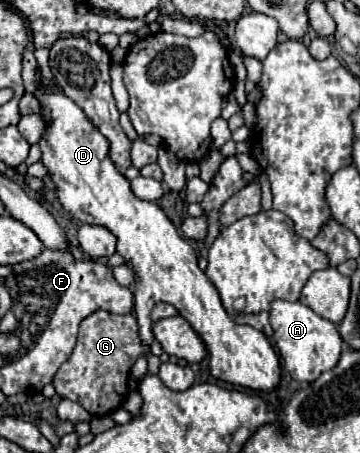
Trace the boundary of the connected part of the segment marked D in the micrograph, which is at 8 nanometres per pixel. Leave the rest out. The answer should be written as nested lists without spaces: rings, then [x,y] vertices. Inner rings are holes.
[[[37,70],[37,82],[39,86],[35,90],[35,98],[41,104],[41,118],[51,120],[51,126],[39,140],[43,154],[41,162],[57,186],[61,206],[73,218],[83,224],[105,226],[115,234],[117,252],[123,256],[127,266],[133,266],[137,276],[133,298],[141,338],[143,324],[147,324],[147,314],[151,314],[151,298],[155,302],[167,302],[175,306],[183,318],[187,318],[205,342],[213,376],[223,382],[271,392],[279,384],[281,366],[265,334],[253,326],[233,322],[221,304],[217,288],[199,268],[193,246],[177,234],[173,222],[157,204],[145,202],[131,192],[129,180],[109,158],[109,140],[57,86],[43,86],[41,70]]]

